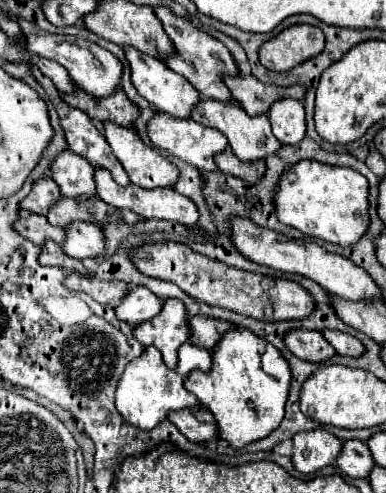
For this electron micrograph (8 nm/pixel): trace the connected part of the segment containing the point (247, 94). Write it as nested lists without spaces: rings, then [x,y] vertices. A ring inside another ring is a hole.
[[[237,75],[237,77],[223,77],[227,89],[231,91],[231,97],[247,111],[247,115],[261,115],[267,113],[273,101],[291,97],[301,101],[305,97],[305,87],[291,85],[291,87],[277,87],[277,85],[265,85],[253,75]]]

